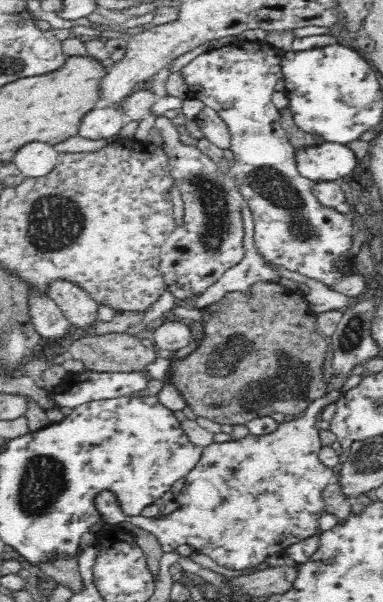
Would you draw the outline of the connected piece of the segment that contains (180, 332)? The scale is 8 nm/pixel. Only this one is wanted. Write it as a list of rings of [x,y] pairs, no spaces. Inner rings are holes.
[[[179,320],[166,321],[154,330],[155,349],[160,354],[176,352],[189,346],[193,339],[190,326]]]

